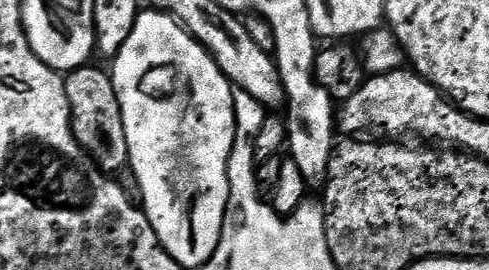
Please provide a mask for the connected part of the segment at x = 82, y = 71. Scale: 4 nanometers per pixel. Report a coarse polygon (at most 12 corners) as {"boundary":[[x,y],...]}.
{"boundary":[[112,75],[64,77],[73,132],[93,163],[117,174],[129,162]]}

